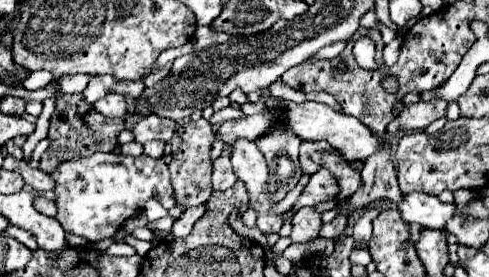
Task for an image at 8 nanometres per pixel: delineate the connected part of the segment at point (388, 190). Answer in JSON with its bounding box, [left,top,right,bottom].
[348,142,402,210]

